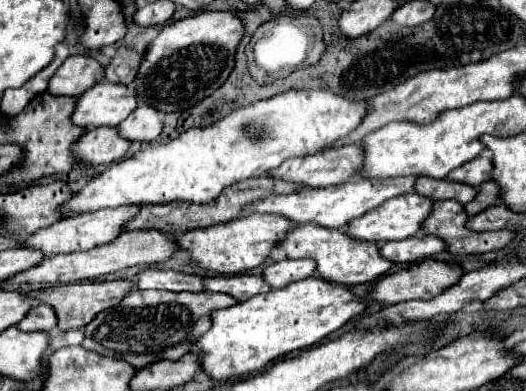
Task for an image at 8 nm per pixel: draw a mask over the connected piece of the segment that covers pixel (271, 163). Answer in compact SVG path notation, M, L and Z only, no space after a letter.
M317 87L317 89L289 89L285 93L273 95L263 101L255 101L253 105L241 107L227 117L215 121L207 127L191 127L185 133L181 133L177 139L165 143L165 145L153 145L147 149L137 151L133 157L123 159L115 163L105 173L97 175L89 185L85 185L81 191L77 191L69 203L63 205L63 209L73 213L85 213L85 211L97 211L105 207L121 207L131 203L171 203L171 201L191 201L191 203L205 203L213 201L221 193L221 189L249 179L249 177L261 177L267 175L269 169L277 169L283 161L291 157L307 157L313 153L319 153L321 149L333 147L337 139L349 137L361 125L363 117L367 115L367 101L355 101L341 97L333 93L331 89Z

